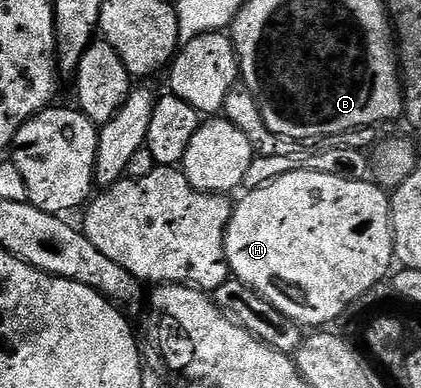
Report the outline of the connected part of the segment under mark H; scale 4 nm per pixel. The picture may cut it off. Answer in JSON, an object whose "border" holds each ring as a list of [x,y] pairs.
{"border":[[[310,169],[291,171],[291,175],[283,175],[275,179],[269,185],[258,189],[250,189],[244,194],[246,197],[234,204],[233,214],[229,220],[229,226],[225,229],[225,257],[229,261],[229,272],[236,280],[242,281],[247,287],[251,287],[271,307],[283,311],[287,319],[297,322],[302,327],[329,327],[336,317],[341,317],[352,310],[353,304],[359,300],[371,287],[375,287],[380,281],[390,276],[395,265],[393,251],[393,214],[391,212],[391,197],[386,190],[372,180],[356,181],[355,179],[339,179],[339,175],[327,175]]]}

